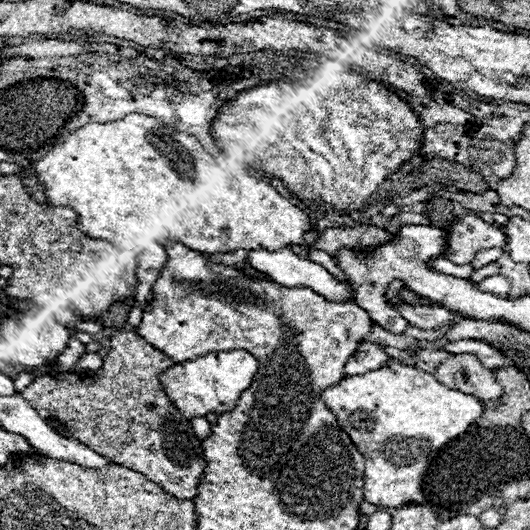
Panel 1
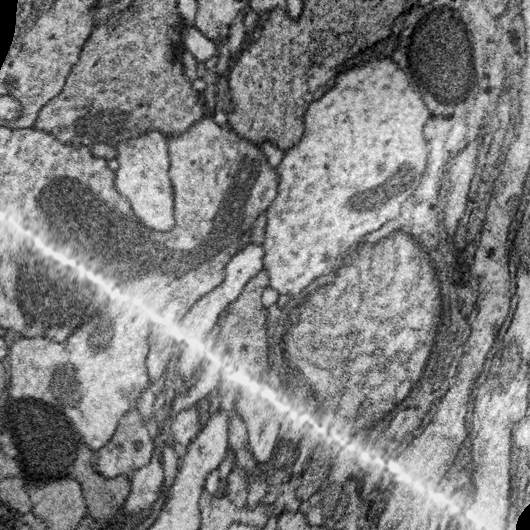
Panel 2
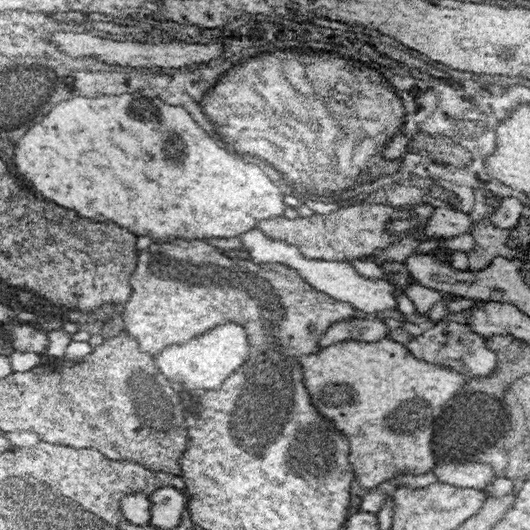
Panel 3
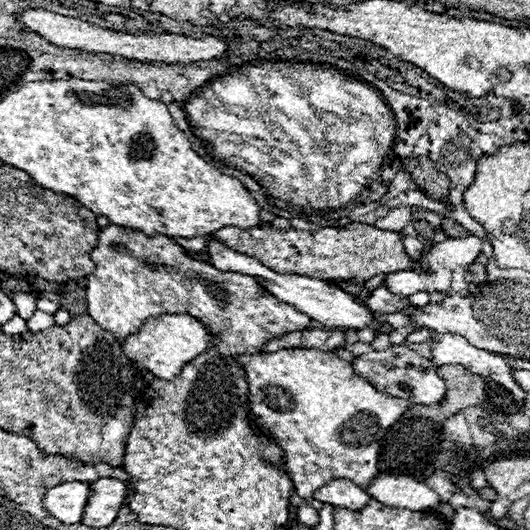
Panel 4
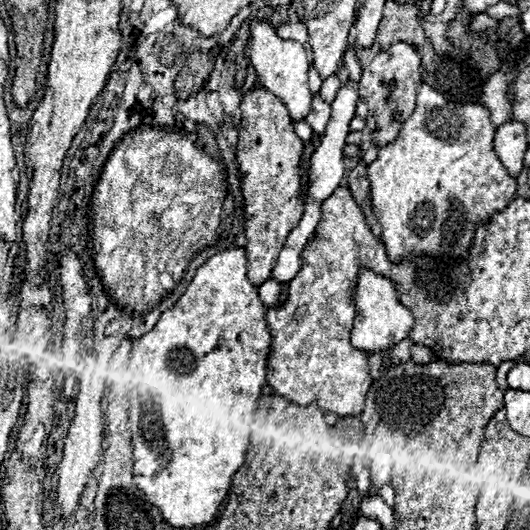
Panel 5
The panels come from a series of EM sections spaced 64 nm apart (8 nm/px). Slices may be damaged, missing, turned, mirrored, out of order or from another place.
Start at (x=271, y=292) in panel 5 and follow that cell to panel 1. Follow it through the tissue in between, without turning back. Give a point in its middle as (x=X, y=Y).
(x=232, y=259)

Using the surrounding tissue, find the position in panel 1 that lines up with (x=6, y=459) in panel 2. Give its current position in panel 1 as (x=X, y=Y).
(x=511, y=492)

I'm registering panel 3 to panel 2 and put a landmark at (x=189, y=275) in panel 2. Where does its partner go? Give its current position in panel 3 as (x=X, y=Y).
(x=284, y=297)

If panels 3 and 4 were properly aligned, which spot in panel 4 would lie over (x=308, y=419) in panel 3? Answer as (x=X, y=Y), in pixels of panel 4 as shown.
(x=256, y=420)

